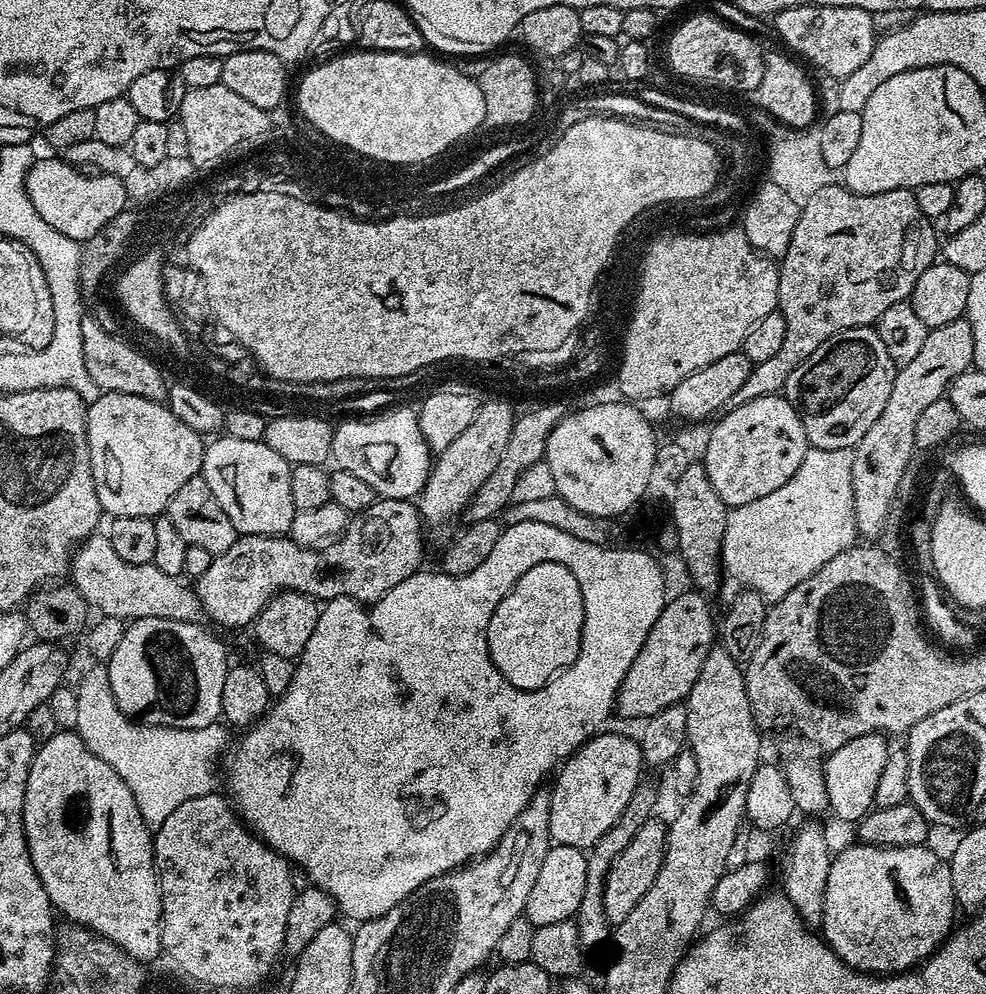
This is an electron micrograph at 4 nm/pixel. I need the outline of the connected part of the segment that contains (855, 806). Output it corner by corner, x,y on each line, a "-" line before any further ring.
880,734
854,738
846,742
846,746
838,746
838,750
827,753
823,761
824,785
828,795
828,812
840,820
859,822
874,807
874,790
878,790
878,777
882,775
882,766
886,766
886,758
890,751
885,737

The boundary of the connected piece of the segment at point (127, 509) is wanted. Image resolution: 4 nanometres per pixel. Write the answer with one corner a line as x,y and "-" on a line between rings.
100,392
88,404
88,417
86,418
86,442
88,443
88,454
90,456
90,470
94,480
94,490
98,496
98,502
101,509
105,513
109,512
109,517
117,516
147,516
155,518
167,509
170,498
174,498
175,492
186,482
190,482
190,478
201,475
204,467
204,449
206,440
203,435
194,430
190,430
190,426
186,426
186,422
182,422
176,415
168,409
167,403
159,400
147,400
146,398
138,398
134,394
122,394
121,392

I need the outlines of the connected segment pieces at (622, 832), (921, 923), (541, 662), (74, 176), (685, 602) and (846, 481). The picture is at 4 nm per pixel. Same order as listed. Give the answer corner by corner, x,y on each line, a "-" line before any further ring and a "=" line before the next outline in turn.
648,782
641,783
630,798
626,810
622,810
622,818
618,818
618,822
614,822
614,826
610,826
610,830
606,830
606,834
602,834
602,838
598,838
598,842
590,850
588,865
586,866
586,891
582,893
582,906
578,906
574,917
578,938
585,949
596,948
603,940
609,939
610,925
606,918
604,906
606,874
610,870
614,858
618,858
618,854
622,854
622,850
626,850
626,846
630,846
630,838
634,838
634,834
638,834
640,827
653,815
652,807
655,804
655,790
648,785
=
853,842
849,848
832,857
830,878
826,878
826,902
822,906
822,939
846,966
856,972
891,976
915,969
952,935
952,919
958,913
952,865
932,849
932,846
902,846
883,848
877,844
=
542,562
518,578
518,582
507,592
502,602
495,607
487,626
487,646
491,660
499,673
511,685
524,691
541,688
557,672
573,664
581,648
581,630
584,628
585,608
581,587
568,567
556,562
=
63,158
37,159
28,171
26,194
45,222
50,222
58,234
66,234
66,238
77,242
85,242
107,224
113,223
125,211
124,204
129,203
123,180
106,175
102,178
85,178
77,165
=
699,590
680,592
665,603
658,622
650,630
634,666
626,670
622,686
616,695
615,715
625,716
628,720
643,722
649,720
658,710
687,701
706,654
718,640
718,616
712,613
712,604
707,595
=
809,447
808,453
802,458
802,466
794,470
786,486
778,486
774,494
766,494
766,498
758,498
758,502
750,502
729,511
720,555
723,571
727,575
729,572
740,586
764,597
765,601
775,602
790,594
798,582
806,582
810,574
826,566
834,554
853,547
858,540
854,522
853,474
853,449
818,450

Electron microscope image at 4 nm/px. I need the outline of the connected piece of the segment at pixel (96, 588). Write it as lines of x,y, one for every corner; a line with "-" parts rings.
93,534
81,544
76,545
70,561
71,576
71,587
78,590
78,594
87,602
89,609
96,611
97,608
97,613
100,616
113,616
125,622
142,618
166,618
174,622
196,622
202,616
200,599
189,585
187,588
183,584
183,582
185,583
183,579
162,574
162,570
158,570
158,566
154,563
134,566
122,562
122,558
118,558
114,554
114,548
108,541
107,535
104,534

